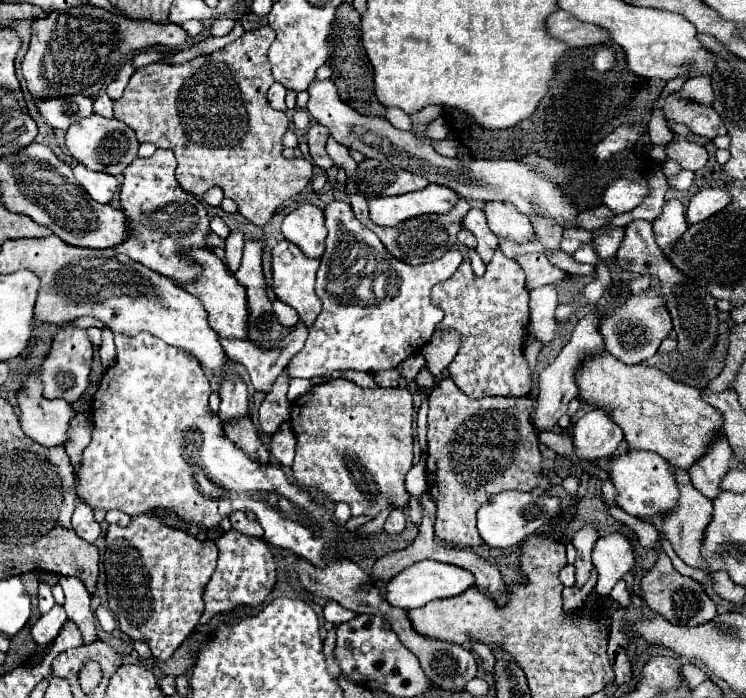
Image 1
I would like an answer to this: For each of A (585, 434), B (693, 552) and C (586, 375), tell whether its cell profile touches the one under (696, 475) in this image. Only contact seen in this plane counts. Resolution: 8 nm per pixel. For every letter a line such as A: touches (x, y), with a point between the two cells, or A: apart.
A: apart
B: touches (696, 486)
C: touches (706, 450)

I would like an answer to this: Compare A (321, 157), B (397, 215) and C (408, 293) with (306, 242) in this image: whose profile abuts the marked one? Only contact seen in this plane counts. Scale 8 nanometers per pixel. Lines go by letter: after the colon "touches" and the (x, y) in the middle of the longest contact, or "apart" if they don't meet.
A: apart
B: apart
C: touches (326, 234)

